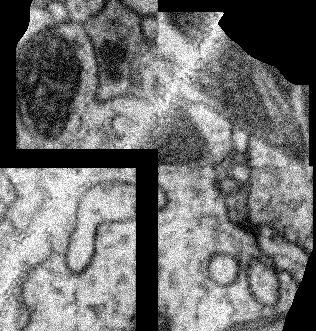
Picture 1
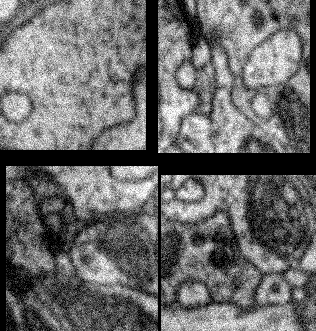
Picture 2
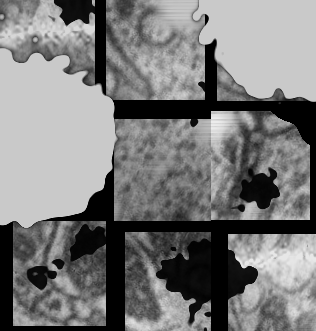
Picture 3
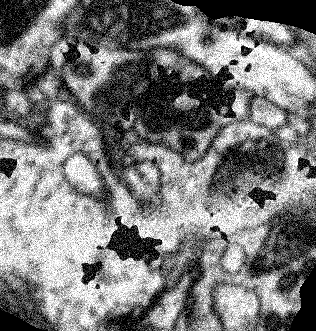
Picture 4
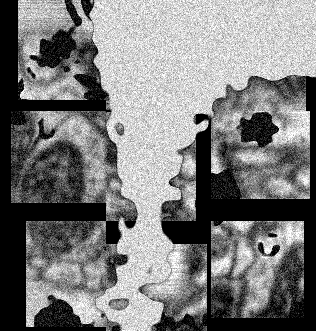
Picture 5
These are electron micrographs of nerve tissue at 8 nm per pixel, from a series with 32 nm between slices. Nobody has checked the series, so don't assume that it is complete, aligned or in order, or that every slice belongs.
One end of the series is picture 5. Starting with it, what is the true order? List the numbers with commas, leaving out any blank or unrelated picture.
5, 4, 3, 2, 1

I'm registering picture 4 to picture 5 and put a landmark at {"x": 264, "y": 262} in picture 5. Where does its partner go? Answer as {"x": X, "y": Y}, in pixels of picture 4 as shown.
{"x": 43, "y": 39}

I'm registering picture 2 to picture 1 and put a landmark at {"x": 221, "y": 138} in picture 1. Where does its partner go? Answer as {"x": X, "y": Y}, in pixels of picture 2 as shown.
{"x": 81, "y": 257}

